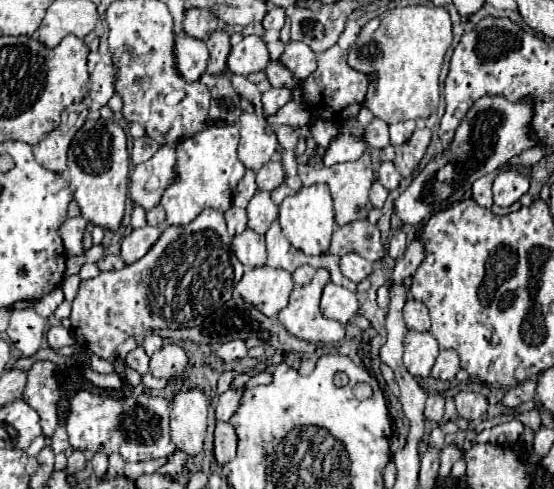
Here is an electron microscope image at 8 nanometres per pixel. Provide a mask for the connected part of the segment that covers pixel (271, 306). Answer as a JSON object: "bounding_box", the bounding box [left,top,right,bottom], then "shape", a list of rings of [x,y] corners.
{"bounding_box":[236,265,294,317],"shape":[[[268,265],[256,267],[244,273],[236,287],[244,301],[256,305],[264,315],[272,317],[288,305],[294,281],[284,269],[272,269]]]}

